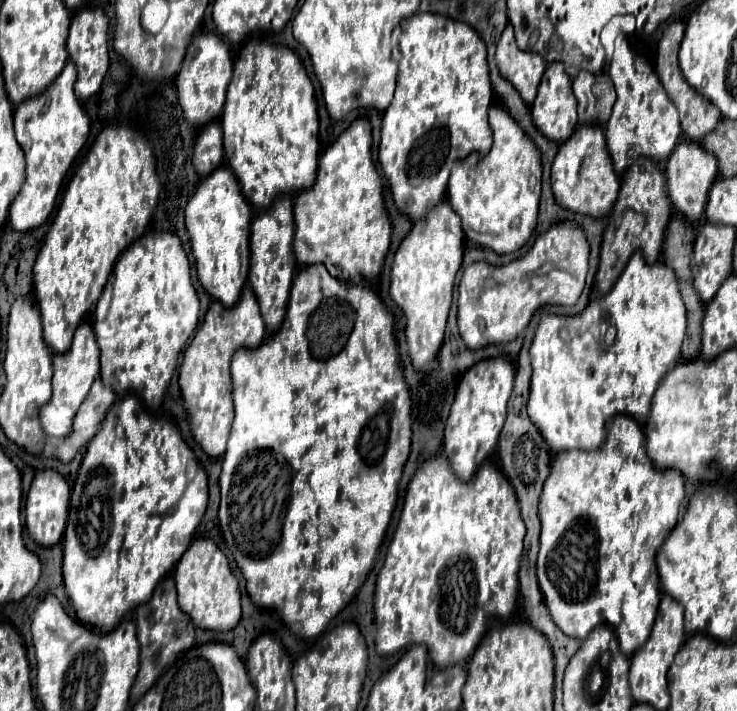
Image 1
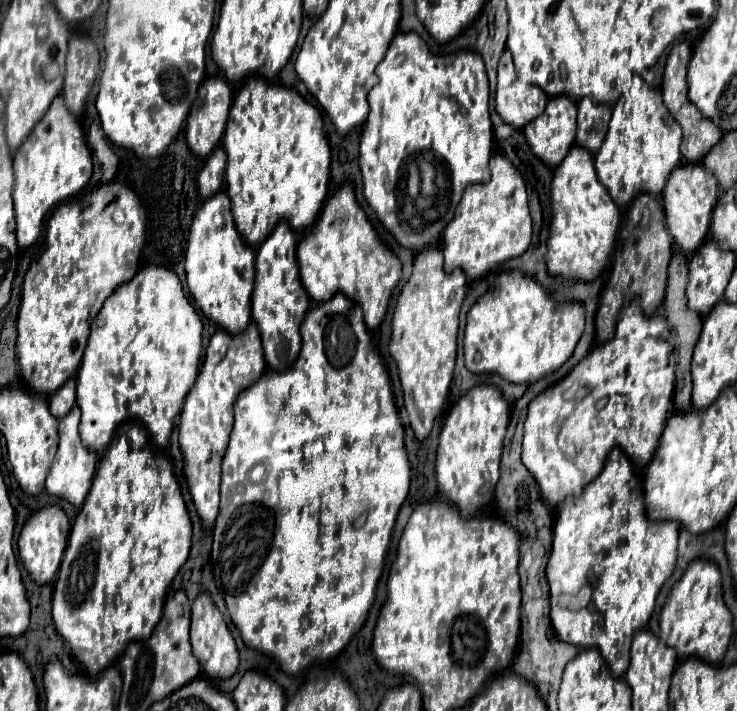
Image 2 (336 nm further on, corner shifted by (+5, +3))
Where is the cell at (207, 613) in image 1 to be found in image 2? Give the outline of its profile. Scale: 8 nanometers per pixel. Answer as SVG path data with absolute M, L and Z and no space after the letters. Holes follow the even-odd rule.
M201 590L197 598L191 604L191 644L193 654L199 660L203 672L217 680L217 678L229 678L237 666L239 666L239 652L235 646L235 640L223 620L223 614L217 610L217 606L211 600L211 594L207 590Z

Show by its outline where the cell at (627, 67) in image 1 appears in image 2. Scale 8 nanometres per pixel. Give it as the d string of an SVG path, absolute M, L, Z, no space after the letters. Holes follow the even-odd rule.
M633 76L631 86L623 90L621 98L613 106L605 140L595 154L597 178L619 206L627 206L639 192L659 196L671 170L681 164L679 144L681 128L675 120L671 120L661 92L647 86L641 76Z

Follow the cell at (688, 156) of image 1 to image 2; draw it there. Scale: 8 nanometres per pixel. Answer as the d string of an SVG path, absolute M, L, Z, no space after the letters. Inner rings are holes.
M683 164L677 166L675 172L671 172L667 186L663 190L665 218L675 244L683 252L687 254L695 252L695 248L699 248L699 244L703 244L703 240L707 238L709 224L711 224L711 210L715 206L717 196L719 196L719 182L701 164Z

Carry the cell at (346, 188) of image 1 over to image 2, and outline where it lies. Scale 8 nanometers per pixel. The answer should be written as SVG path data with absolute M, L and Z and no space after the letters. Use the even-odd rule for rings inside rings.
M343 182L333 196L327 198L315 224L303 234L297 246L297 262L301 282L315 302L329 300L335 292L343 292L355 300L365 314L365 324L373 330L381 324L393 288L401 278L399 258L383 244L365 212L355 200L351 182Z

